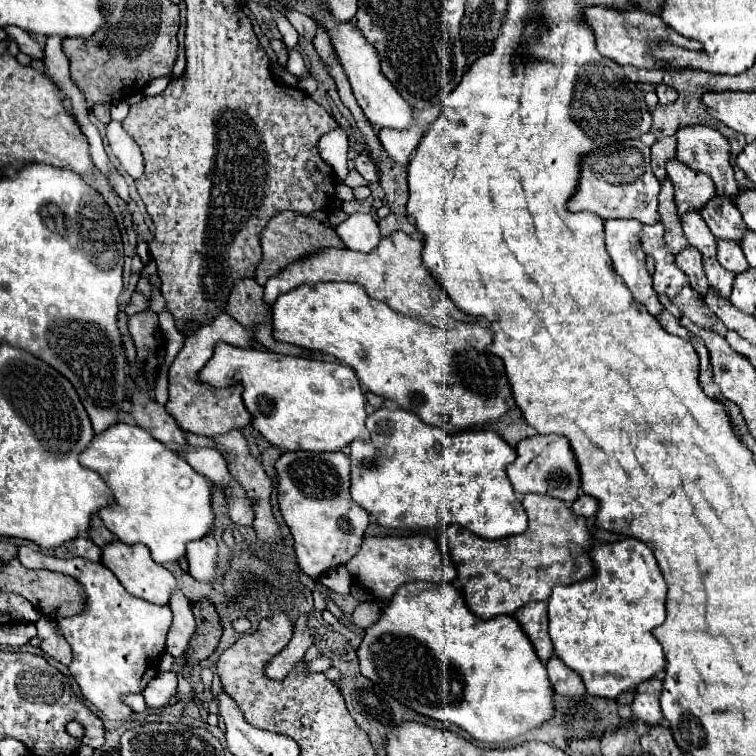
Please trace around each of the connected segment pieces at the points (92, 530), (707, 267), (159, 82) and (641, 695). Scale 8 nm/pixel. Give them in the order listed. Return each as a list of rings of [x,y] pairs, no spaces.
[[[92,516],[90,528],[88,528],[88,536],[90,536],[90,540],[92,540],[94,544],[98,544],[100,548],[102,548],[104,544],[108,544],[108,542],[114,540],[114,534],[102,524],[100,516]]]
[[[704,258],[704,272],[706,278],[710,282],[710,288],[716,290],[720,294],[720,298],[728,300],[730,292],[732,292],[732,284],[734,284],[734,274],[726,272],[716,258]]]
[[[171,75],[152,80],[143,92],[145,96],[155,96],[162,93],[171,81]]]
[[[650,678],[638,686],[632,702],[632,714],[636,720],[646,724],[660,724],[664,720],[660,710],[660,692],[662,692],[660,678]]]

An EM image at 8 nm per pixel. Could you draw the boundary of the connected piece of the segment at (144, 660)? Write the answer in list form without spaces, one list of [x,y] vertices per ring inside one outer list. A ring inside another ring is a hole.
[[[20,546],[18,558],[28,568],[46,568],[74,576],[88,596],[88,608],[70,618],[58,622],[66,642],[72,648],[74,660],[70,672],[78,682],[82,696],[92,702],[106,718],[126,720],[132,710],[122,704],[120,696],[128,692],[142,692],[150,678],[158,672],[158,656],[164,652],[164,638],[172,622],[168,606],[156,606],[142,598],[128,594],[118,578],[100,562],[86,558],[56,558],[30,546]]]

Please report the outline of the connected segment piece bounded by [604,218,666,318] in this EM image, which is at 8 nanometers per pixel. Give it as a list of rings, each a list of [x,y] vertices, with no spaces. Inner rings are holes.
[[[616,218],[616,220],[606,220],[604,228],[606,228],[606,248],[608,248],[608,254],[610,254],[612,262],[614,262],[614,270],[622,276],[622,280],[628,286],[628,290],[632,292],[634,300],[644,304],[646,310],[654,318],[658,318],[666,310],[660,304],[658,294],[652,290],[652,276],[646,272],[646,256],[642,254],[642,248],[638,246],[638,230],[642,228],[642,224],[634,222],[634,220],[620,220],[620,218]]]

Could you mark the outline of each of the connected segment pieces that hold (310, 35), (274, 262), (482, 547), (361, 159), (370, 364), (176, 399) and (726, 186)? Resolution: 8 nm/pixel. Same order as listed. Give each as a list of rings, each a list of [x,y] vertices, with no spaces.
[[[288,10],[286,16],[288,16],[288,20],[292,22],[292,26],[296,28],[296,32],[300,36],[304,36],[308,42],[314,40],[314,36],[316,36],[316,22],[312,18],[308,18],[308,16],[300,14],[300,12],[292,12],[292,10]]]
[[[280,212],[276,214],[268,226],[264,228],[262,232],[262,250],[264,250],[264,256],[262,256],[262,262],[256,270],[256,282],[260,286],[266,284],[268,278],[276,276],[278,272],[282,272],[286,266],[314,254],[314,252],[320,252],[324,248],[346,248],[344,242],[340,240],[340,236],[336,234],[336,230],[322,222],[318,222],[316,218],[310,218],[310,216],[302,216],[298,212]]]
[[[526,494],[522,496],[522,506],[528,510],[528,528],[518,536],[486,540],[458,524],[450,524],[440,538],[440,546],[456,566],[456,580],[462,586],[466,606],[480,618],[514,614],[524,634],[530,638],[538,658],[548,662],[554,650],[548,636],[548,604],[542,600],[550,598],[556,584],[574,584],[594,576],[594,566],[588,556],[592,534],[588,532],[586,518],[576,516],[570,504],[562,500]]]
[[[360,154],[356,158],[356,170],[368,180],[368,182],[380,182],[380,174],[376,170],[376,164],[372,162],[372,158],[368,154]]]
[[[348,282],[302,284],[290,292],[284,292],[272,304],[272,320],[272,336],[276,340],[336,356],[346,366],[354,368],[364,388],[382,398],[394,400],[400,408],[416,412],[422,422],[442,426],[446,432],[458,432],[476,424],[496,422],[508,412],[506,400],[512,392],[504,364],[494,354],[486,350],[482,352],[482,344],[490,344],[492,336],[488,330],[484,330],[482,336],[476,336],[476,330],[472,328],[478,326],[456,324],[454,328],[444,328],[420,322],[392,310],[386,302],[370,298],[362,286]]]
[[[218,314],[210,324],[198,328],[190,336],[186,336],[182,350],[176,354],[174,362],[168,368],[168,404],[166,410],[168,414],[176,420],[176,424],[184,432],[192,434],[202,434],[202,436],[222,436],[232,430],[242,430],[250,424],[250,412],[246,412],[244,402],[242,402],[242,388],[222,388],[216,390],[208,384],[202,384],[198,380],[200,368],[212,358],[216,342],[228,342],[240,348],[250,348],[252,346],[252,330],[246,330],[244,326],[238,326],[234,318],[228,314]]]
[[[688,126],[688,128],[682,128],[676,134],[676,138],[678,138],[676,158],[682,164],[690,166],[692,170],[708,174],[714,180],[718,196],[726,196],[726,198],[734,200],[740,194],[740,188],[734,180],[734,172],[732,172],[732,166],[730,166],[730,144],[718,130],[708,128],[708,126]]]

